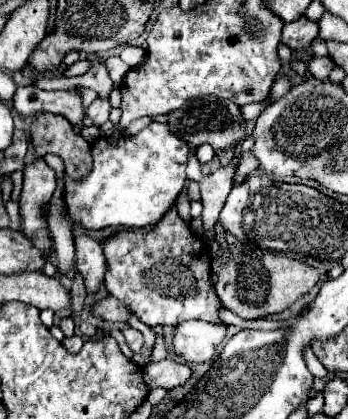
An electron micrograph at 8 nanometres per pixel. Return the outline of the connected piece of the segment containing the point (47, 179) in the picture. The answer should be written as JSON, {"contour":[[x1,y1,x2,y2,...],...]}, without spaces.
{"contour":[[40,157,24,169,24,187,20,195,22,213,22,233,32,239,34,247,50,253,52,239,48,235,46,217,42,205,50,201,56,189,56,175]]}

